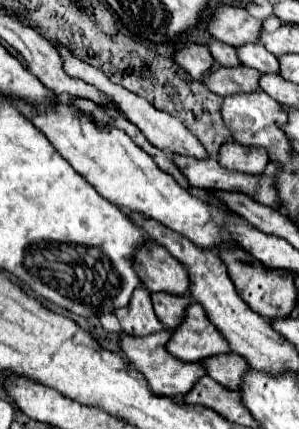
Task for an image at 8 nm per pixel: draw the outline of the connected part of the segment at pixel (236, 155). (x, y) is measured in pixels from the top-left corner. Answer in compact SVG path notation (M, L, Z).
M229 141L219 151L219 163L225 169L251 173L251 175L263 175L265 167L269 163L269 157L263 149L243 147L235 141Z

